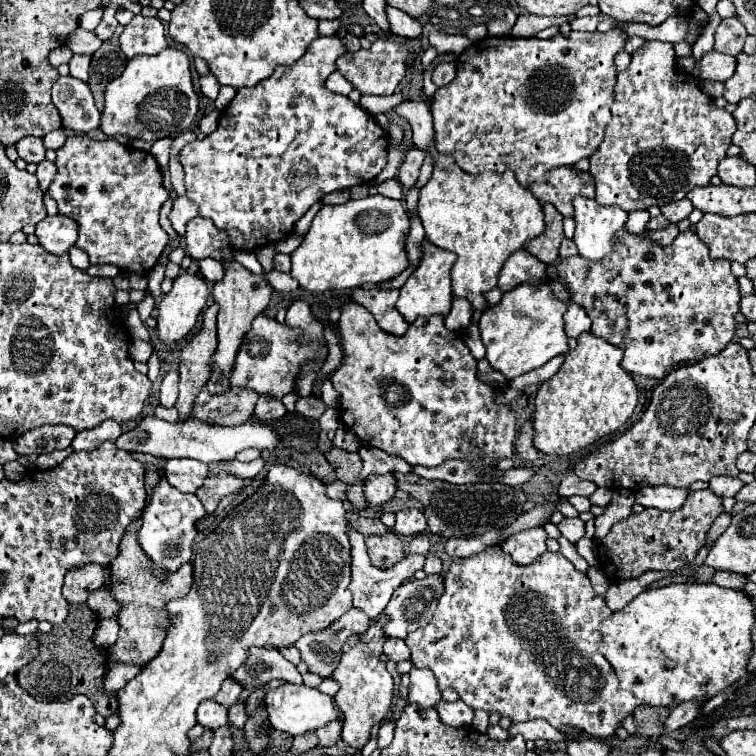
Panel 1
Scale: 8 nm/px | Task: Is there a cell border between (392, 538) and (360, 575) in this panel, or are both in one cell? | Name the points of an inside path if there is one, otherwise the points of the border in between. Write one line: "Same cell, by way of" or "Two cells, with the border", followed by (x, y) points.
Two cells, with the border (364, 537), (371, 563), (379, 569), (390, 569), (396, 566), (399, 561), (406, 557), (407, 553)

